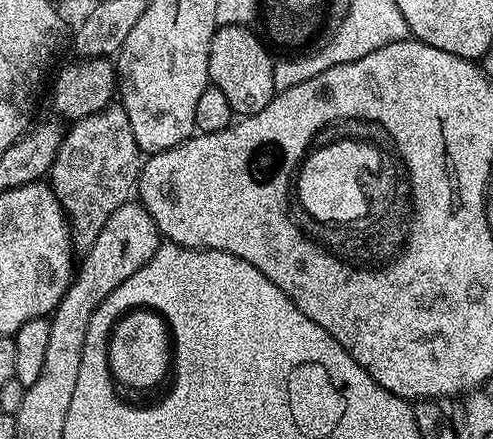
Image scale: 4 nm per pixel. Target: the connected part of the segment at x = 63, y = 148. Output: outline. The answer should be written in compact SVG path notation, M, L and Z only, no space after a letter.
M113 103L89 117L71 122L70 128L63 134L50 172L50 184L56 198L62 203L64 214L68 216L68 225L72 229L72 243L77 250L86 251L98 239L106 219L118 211L126 202L133 200L140 184L142 154L130 128L130 115L126 115L123 104Z

